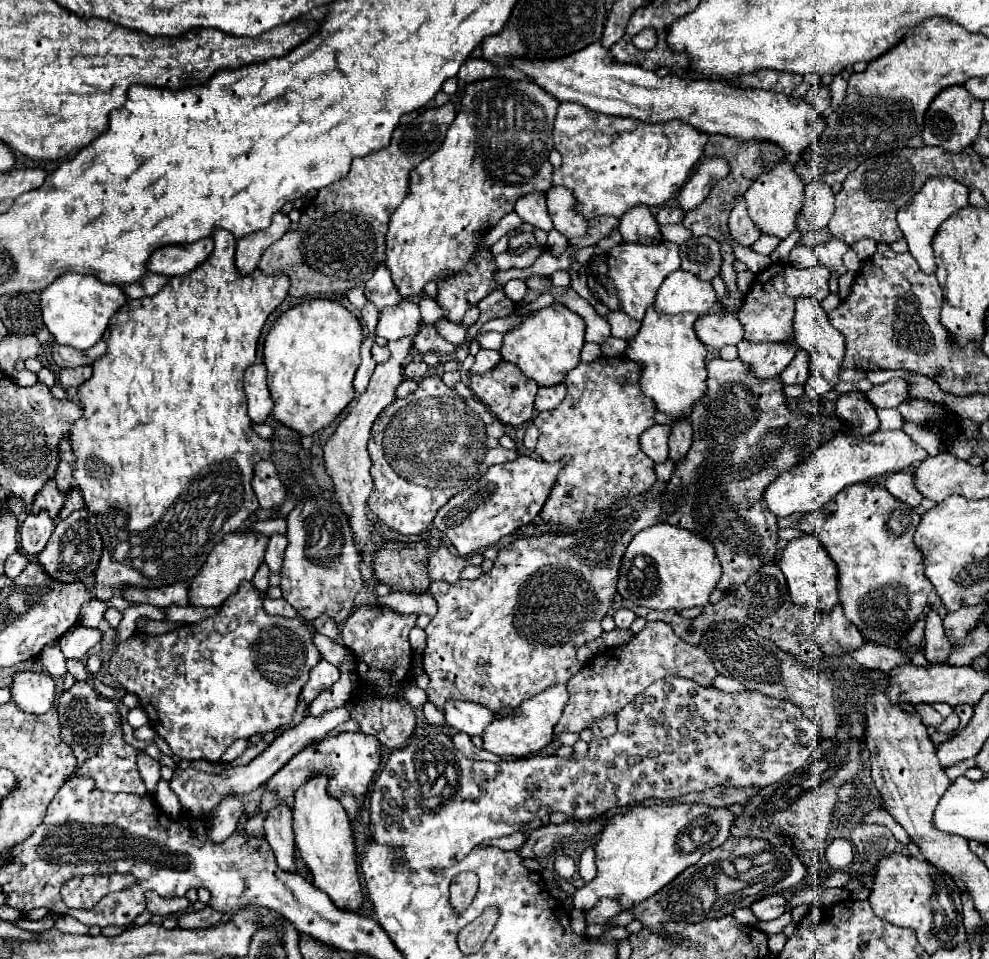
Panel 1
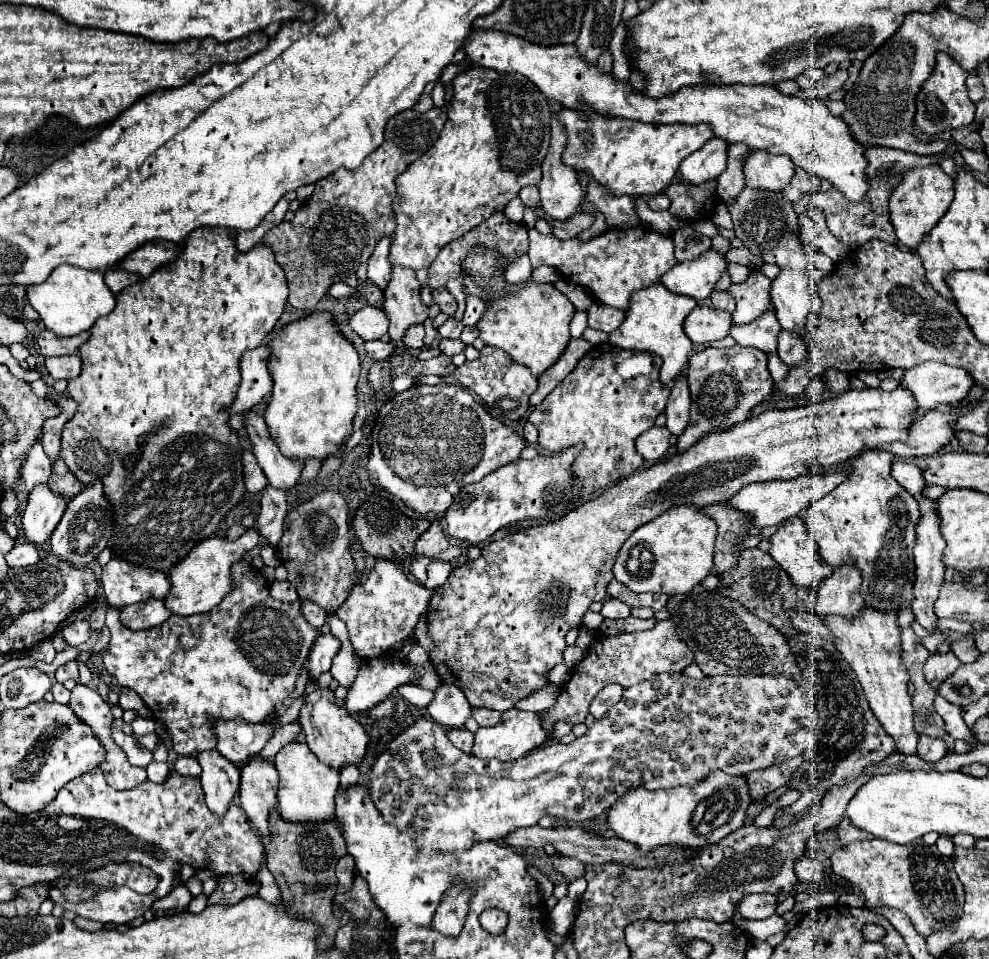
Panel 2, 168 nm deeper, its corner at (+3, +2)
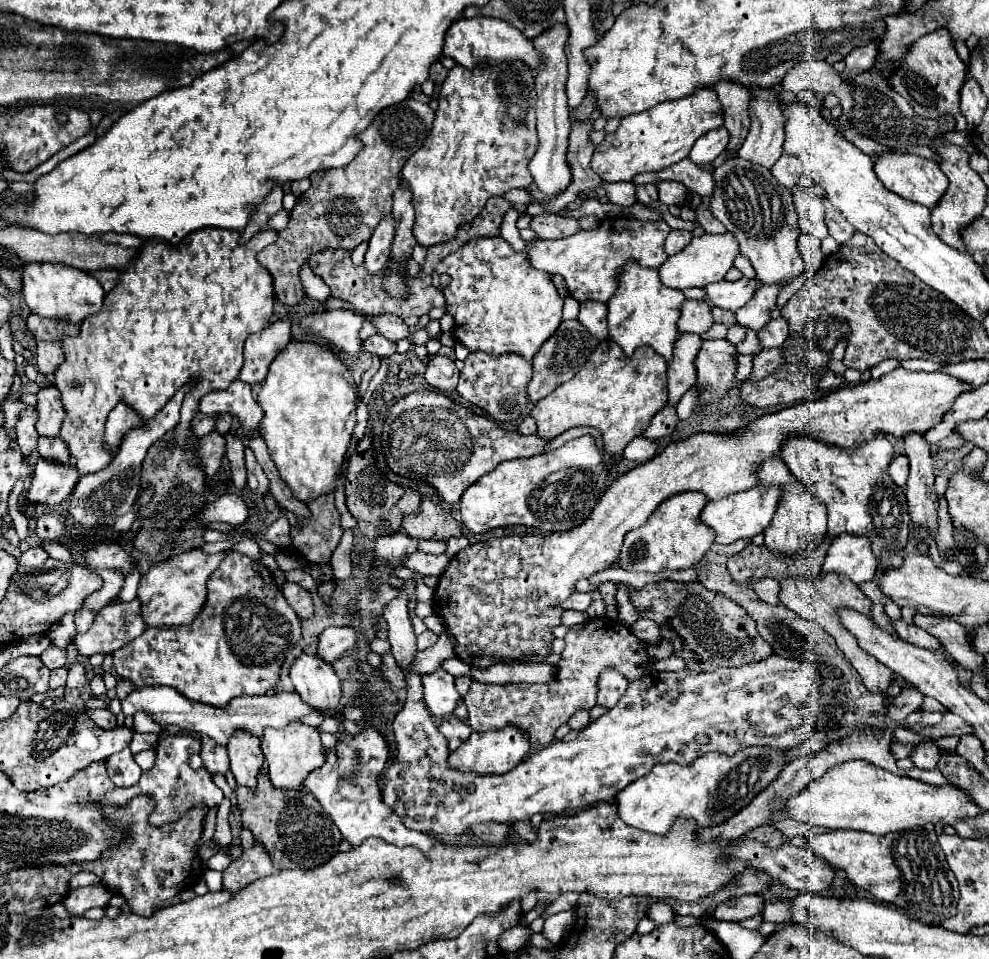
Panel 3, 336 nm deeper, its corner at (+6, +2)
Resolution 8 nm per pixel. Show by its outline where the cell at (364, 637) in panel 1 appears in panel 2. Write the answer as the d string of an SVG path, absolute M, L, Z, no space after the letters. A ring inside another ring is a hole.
M376 560L372 572L352 588L352 594L336 610L336 616L346 622L352 646L362 660L390 656L398 642L412 638L414 626L420 614L426 614L430 598L430 590L410 582L400 564Z

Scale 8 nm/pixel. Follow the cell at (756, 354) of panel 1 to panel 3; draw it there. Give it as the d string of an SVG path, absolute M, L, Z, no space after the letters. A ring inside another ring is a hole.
M759 286L757 294L753 294L753 298L745 306L741 306L741 310L735 312L737 322L741 326L761 330L771 320L769 312L775 308L775 298L779 290L781 286Z

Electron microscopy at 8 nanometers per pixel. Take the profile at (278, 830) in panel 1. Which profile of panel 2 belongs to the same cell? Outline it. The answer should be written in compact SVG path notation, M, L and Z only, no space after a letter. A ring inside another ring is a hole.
M254 760L246 764L242 770L242 782L240 782L240 806L244 808L248 820L254 824L254 828L268 836L270 826L270 814L276 810L278 802L278 774L270 760Z

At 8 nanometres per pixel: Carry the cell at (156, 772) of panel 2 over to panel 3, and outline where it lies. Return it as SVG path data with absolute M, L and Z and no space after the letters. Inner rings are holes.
M153 748L151 750L143 750L141 754L133 754L133 760L141 766L141 770L149 770L155 764L155 752L153 752Z

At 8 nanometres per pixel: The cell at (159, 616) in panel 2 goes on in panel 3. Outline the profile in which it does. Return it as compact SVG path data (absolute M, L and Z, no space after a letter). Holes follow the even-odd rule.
M135 598L133 602L105 606L97 614L89 632L75 634L71 644L83 656L91 656L97 652L113 654L143 632L145 624L141 618L141 604Z

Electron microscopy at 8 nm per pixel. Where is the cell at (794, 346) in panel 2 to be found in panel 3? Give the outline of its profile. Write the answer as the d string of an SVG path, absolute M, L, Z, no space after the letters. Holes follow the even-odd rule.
M785 318L769 320L769 326L765 326L765 330L757 332L757 338L759 338L759 344L763 350L781 348L785 344L787 336L789 336L789 326L787 326Z

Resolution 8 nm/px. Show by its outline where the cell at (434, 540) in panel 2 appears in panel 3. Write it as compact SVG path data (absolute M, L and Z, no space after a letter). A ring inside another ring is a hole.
M431 496L421 498L419 512L407 514L401 528L405 530L405 534L419 540L447 540L451 536L463 534L463 526L451 514L447 514Z

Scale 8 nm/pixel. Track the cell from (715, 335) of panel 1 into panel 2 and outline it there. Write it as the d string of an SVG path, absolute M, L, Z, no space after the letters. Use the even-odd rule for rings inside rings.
M698 304L684 322L686 336L694 344L708 344L714 340L722 340L730 334L730 328L732 328L732 314L716 310L708 304Z

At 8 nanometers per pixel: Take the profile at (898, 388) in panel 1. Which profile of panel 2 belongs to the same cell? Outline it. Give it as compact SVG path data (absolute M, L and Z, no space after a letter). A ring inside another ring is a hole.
M924 362L924 364L918 364L910 370L906 370L904 378L900 380L900 386L904 386L904 390L908 390L914 398L916 398L916 404L924 410L930 410L932 406L940 404L940 402L946 402L946 404L954 404L958 400L962 400L968 390L972 388L972 378L970 374L964 370L964 368L954 368L954 366L948 366L948 364L940 364L940 362Z

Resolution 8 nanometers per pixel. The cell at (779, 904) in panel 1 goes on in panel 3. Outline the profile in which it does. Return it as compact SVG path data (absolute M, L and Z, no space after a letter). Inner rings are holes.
M749 894L749 896L739 896L739 898L731 898L727 902L721 902L715 908L713 918L715 920L741 922L745 918L751 918L751 916L759 914L761 910L763 910L763 896Z

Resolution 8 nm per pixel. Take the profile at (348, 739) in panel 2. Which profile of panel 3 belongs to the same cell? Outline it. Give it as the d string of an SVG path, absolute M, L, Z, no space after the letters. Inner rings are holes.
M315 652L301 654L293 660L289 676L295 690L309 706L341 716L341 680L337 678L333 664L327 664Z

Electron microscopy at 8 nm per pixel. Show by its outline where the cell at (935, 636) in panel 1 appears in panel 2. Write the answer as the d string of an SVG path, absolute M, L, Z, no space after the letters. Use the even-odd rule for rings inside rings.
M920 500L920 524L916 528L918 532L918 544L914 548L914 562L916 562L916 586L914 586L914 602L912 602L912 612L916 616L916 622L924 626L928 634L936 632L938 628L938 618L934 614L934 604L940 594L940 586L944 584L944 564L942 564L942 554L944 554L944 538L940 536L938 530L938 512L936 504L930 500Z

